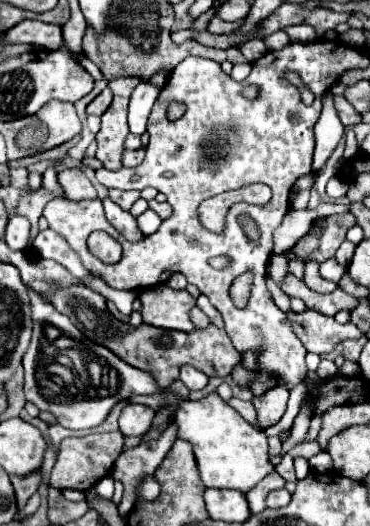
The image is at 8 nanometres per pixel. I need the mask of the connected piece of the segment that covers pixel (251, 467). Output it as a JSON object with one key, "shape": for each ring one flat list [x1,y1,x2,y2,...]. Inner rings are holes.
{"shape":[[216,391,208,393,200,401,182,403,176,413,176,423,178,437,194,445,196,463,200,469,202,483,206,487,238,489,242,493,248,493,274,469,268,457,266,433,256,431,236,409,232,409,224,399,220,399]]}

